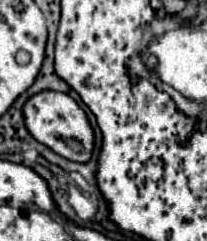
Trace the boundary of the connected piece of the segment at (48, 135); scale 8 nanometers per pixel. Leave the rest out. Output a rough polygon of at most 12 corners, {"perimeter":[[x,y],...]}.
{"perimeter":[[64,92],[26,102],[28,132],[72,162],[92,158],[94,130]]}

